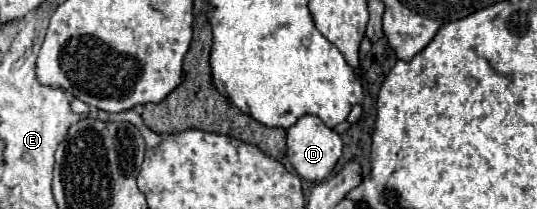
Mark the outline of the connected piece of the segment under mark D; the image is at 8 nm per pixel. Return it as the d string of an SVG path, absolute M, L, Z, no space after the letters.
M309 114L301 116L287 130L287 158L293 164L293 168L297 170L297 174L305 180L323 182L335 168L337 160L341 158L341 150L343 150L341 136L333 128L325 126L321 122L321 118L317 118L317 116L309 116Z

